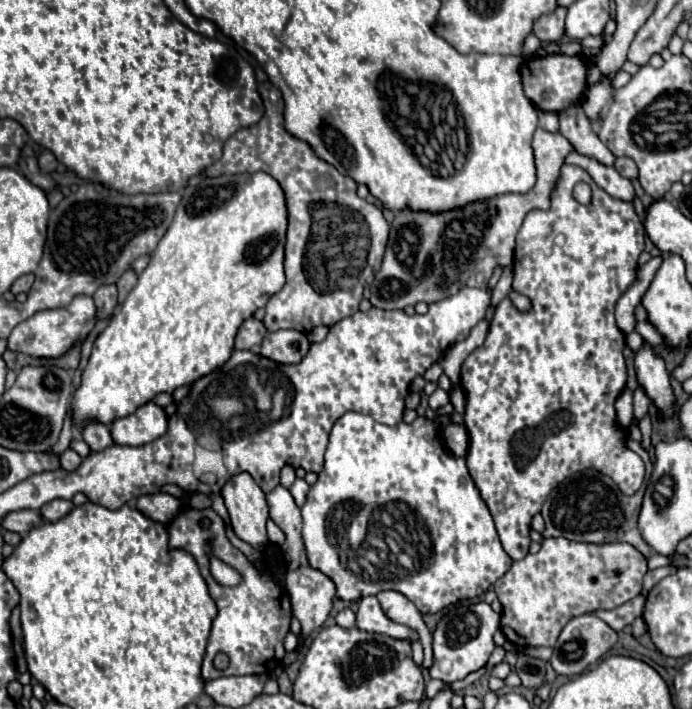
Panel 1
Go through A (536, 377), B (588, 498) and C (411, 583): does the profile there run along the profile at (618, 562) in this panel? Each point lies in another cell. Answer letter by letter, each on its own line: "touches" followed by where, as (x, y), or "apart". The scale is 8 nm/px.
A: touches (521, 558)
B: touches (597, 543)
C: touches (503, 574)

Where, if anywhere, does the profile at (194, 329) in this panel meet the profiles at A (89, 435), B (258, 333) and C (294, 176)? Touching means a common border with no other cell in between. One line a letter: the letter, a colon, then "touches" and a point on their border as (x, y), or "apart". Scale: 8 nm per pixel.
A: touches (94, 424)
B: touches (238, 329)
C: touches (286, 218)

